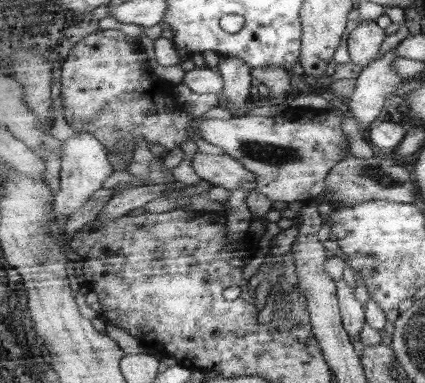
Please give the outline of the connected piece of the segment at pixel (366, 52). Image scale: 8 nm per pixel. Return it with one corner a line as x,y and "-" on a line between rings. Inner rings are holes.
359,21
347,38
347,49
351,63
367,67
381,51
381,43
386,35
384,29
375,21

